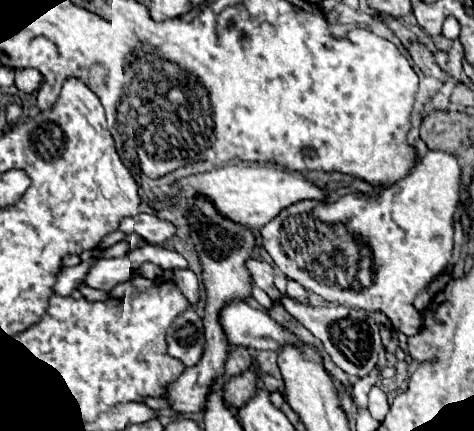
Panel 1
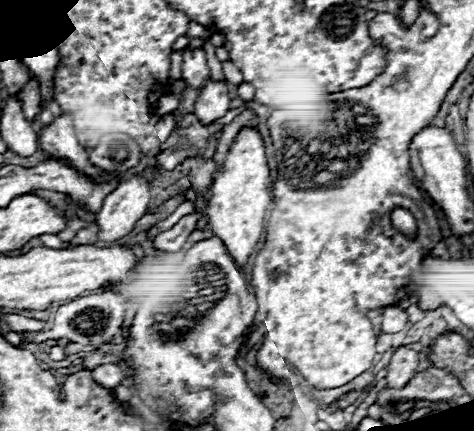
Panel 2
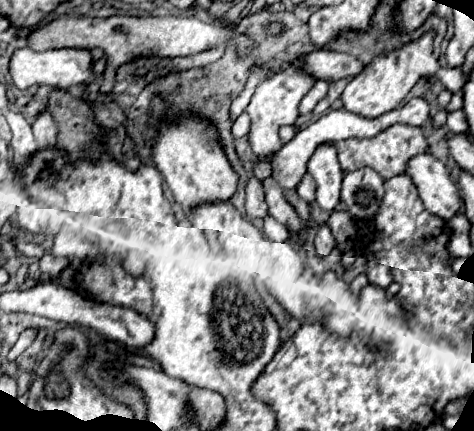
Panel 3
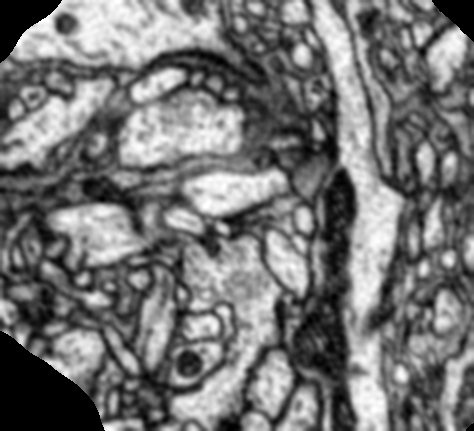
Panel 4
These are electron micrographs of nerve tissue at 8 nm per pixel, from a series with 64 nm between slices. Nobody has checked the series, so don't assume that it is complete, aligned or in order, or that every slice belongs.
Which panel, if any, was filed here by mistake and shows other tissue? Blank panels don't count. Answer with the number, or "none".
none

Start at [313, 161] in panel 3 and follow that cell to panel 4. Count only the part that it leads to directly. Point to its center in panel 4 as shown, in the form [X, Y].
[193, 327]

